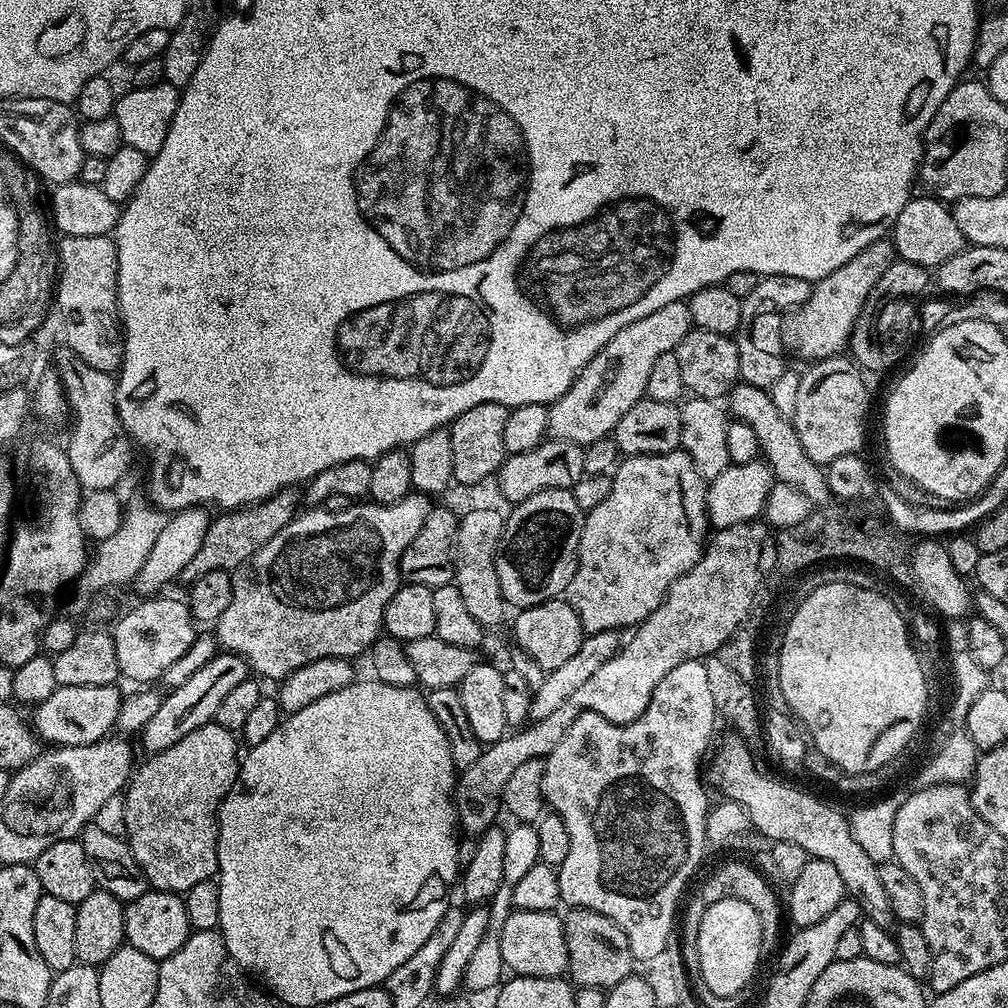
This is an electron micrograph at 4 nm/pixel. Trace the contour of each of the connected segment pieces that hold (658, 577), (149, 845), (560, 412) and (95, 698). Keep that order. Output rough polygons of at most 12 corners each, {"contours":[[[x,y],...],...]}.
{"contours":[[[682,450],[624,456],[584,518],[566,599],[635,629],[704,555]],[[216,723],[153,752],[123,793],[149,885],[217,875],[242,763]],[[675,300],[630,322],[552,401],[551,439],[611,437],[693,327]],[[116,684],[56,687],[31,709],[45,745],[69,748],[116,728]]]}

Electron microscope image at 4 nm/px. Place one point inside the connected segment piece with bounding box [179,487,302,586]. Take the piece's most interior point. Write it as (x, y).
(232, 539)

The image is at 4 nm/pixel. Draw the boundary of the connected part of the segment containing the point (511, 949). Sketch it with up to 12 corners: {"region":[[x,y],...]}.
{"region":[[512,910],[501,928],[509,973],[560,978],[566,934],[556,912]]}

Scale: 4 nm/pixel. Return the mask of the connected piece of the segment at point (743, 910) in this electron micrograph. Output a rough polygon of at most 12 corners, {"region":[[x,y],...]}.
{"region":[[733,896],[695,925],[702,978],[737,996],[762,959],[754,906]]}

